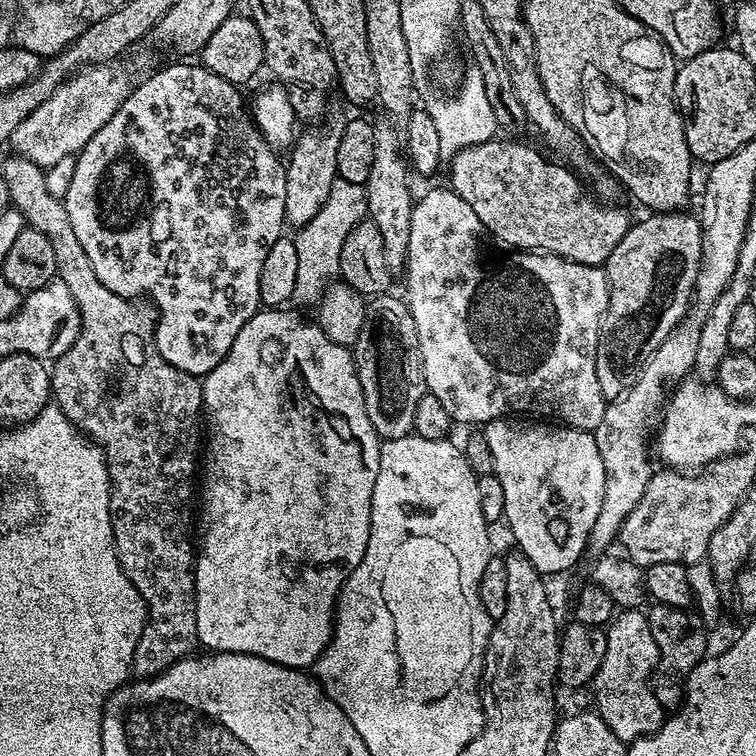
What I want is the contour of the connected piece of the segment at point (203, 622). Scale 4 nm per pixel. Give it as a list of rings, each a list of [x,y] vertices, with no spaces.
[[[270,308],[267,310],[257,310],[256,313],[248,319],[246,326],[242,326],[242,330],[238,330],[238,338],[234,338],[234,346],[230,346],[230,350],[226,354],[226,358],[222,362],[218,362],[218,366],[214,366],[214,370],[210,370],[207,376],[203,377],[204,385],[204,407],[203,415],[206,417],[206,436],[208,432],[208,449],[203,449],[202,452],[202,476],[204,472],[204,489],[199,489],[198,492],[198,524],[204,527],[204,537],[199,537],[198,551],[194,556],[194,571],[196,573],[196,639],[201,645],[204,644],[205,649],[215,652],[241,652],[242,654],[250,654],[257,656],[263,660],[269,660],[275,664],[281,664],[287,668],[299,668],[308,670],[315,665],[316,660],[326,650],[326,646],[332,641],[332,626],[334,623],[334,609],[336,606],[336,598],[340,594],[340,587],[346,582],[346,578],[354,570],[354,566],[358,566],[358,562],[362,562],[362,554],[366,554],[366,546],[370,538],[370,514],[372,513],[372,495],[374,494],[374,482],[378,478],[378,466],[380,465],[380,435],[374,430],[374,426],[370,422],[370,414],[366,414],[366,402],[362,394],[362,386],[360,385],[360,374],[356,367],[356,363],[352,361],[352,353],[345,345],[334,342],[330,338],[326,338],[326,334],[322,331],[319,323],[312,322],[307,324],[306,321],[300,320],[300,316],[296,312],[288,312],[284,308]]]

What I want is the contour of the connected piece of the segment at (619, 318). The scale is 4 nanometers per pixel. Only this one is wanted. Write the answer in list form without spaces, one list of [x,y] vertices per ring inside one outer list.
[[[687,211],[679,212],[657,212],[655,214],[645,215],[645,220],[640,220],[631,225],[628,233],[622,238],[622,242],[618,242],[618,246],[614,246],[614,250],[610,254],[606,271],[608,273],[608,309],[604,312],[604,321],[600,324],[600,337],[598,338],[598,350],[596,351],[596,369],[598,370],[598,386],[602,386],[602,394],[605,401],[613,400],[618,394],[628,391],[628,387],[636,381],[636,375],[640,373],[640,368],[650,358],[650,354],[654,354],[654,350],[658,350],[658,346],[662,346],[662,342],[670,334],[670,330],[674,330],[674,326],[680,324],[680,319],[688,313],[688,306],[694,299],[696,291],[696,279],[698,278],[698,270],[700,269],[700,255],[702,254],[702,230],[700,229],[699,219],[695,215],[687,216]]]

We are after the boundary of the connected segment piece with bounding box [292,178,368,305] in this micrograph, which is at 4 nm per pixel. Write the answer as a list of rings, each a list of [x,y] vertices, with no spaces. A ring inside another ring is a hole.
[[[337,178],[334,186],[330,186],[330,198],[322,202],[322,210],[318,210],[318,214],[314,214],[314,218],[295,233],[298,250],[298,282],[294,282],[292,295],[295,303],[315,305],[319,301],[330,281],[339,273],[342,242],[346,242],[346,234],[350,234],[350,230],[354,230],[354,226],[367,214],[368,199],[364,185]]]

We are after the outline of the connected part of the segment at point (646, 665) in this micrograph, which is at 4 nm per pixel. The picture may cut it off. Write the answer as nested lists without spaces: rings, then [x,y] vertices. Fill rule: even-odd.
[[[640,608],[617,611],[606,631],[606,658],[602,658],[602,666],[598,666],[594,681],[594,708],[619,740],[631,742],[658,731],[666,719],[666,709],[658,702],[652,689],[652,677],[658,662],[658,642],[654,642],[650,622]]]

